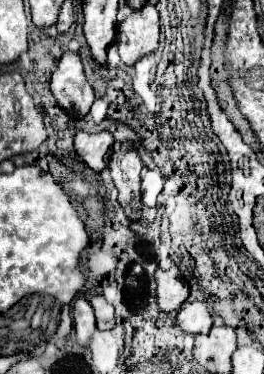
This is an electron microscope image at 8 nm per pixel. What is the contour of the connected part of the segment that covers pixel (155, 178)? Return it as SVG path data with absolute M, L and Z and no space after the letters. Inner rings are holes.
M148 169L142 177L142 203L148 207L156 205L156 197L162 191L164 177L158 169Z

